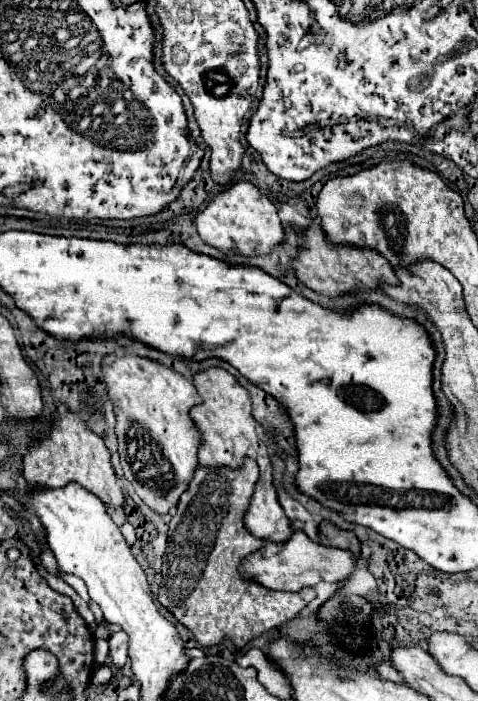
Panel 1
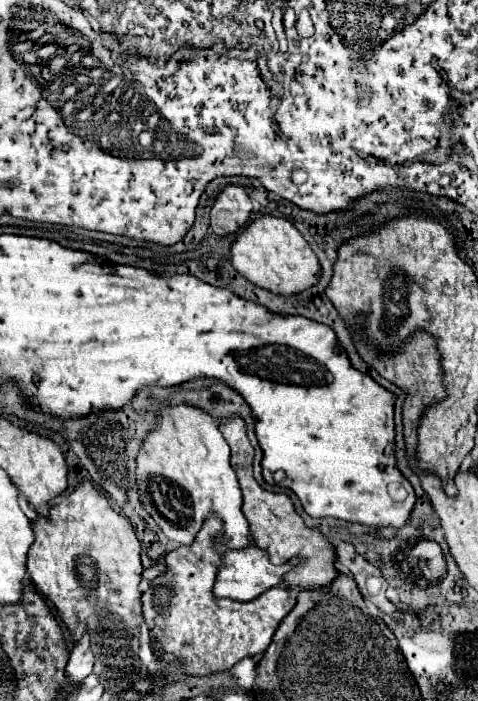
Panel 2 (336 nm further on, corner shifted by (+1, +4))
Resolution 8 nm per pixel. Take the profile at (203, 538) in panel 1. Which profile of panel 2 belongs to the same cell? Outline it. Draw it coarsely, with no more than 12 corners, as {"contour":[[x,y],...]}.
{"contour":[[217,514],[141,596],[187,674],[265,652],[299,588],[213,596]]}

